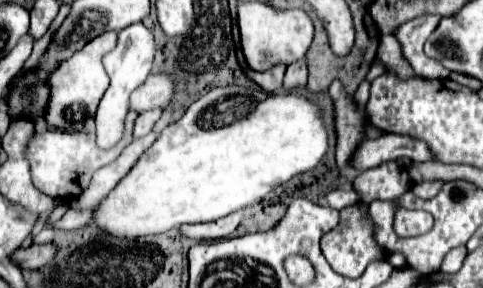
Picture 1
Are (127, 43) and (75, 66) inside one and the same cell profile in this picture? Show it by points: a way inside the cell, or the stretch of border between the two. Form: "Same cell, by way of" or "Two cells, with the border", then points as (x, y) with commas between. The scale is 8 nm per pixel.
Two cells, with the border (93, 120), (96, 116), (98, 105), (106, 89), (109, 87), (109, 77), (103, 64), (103, 58), (111, 50), (115, 49), (118, 42), (118, 32)

